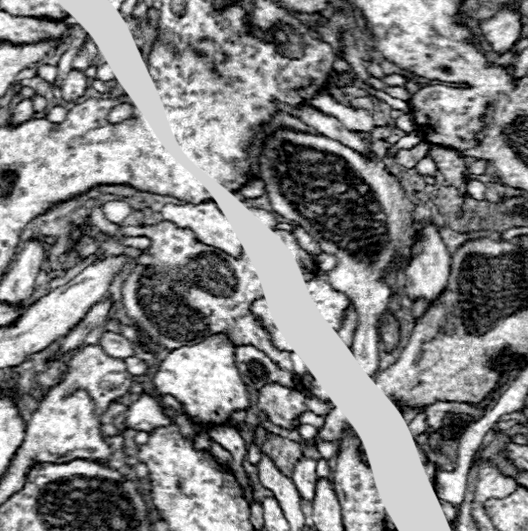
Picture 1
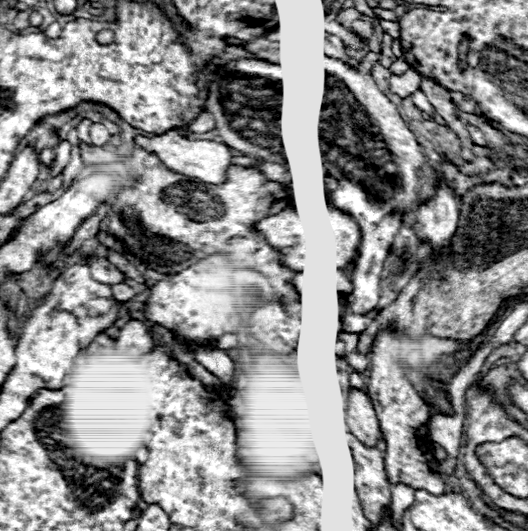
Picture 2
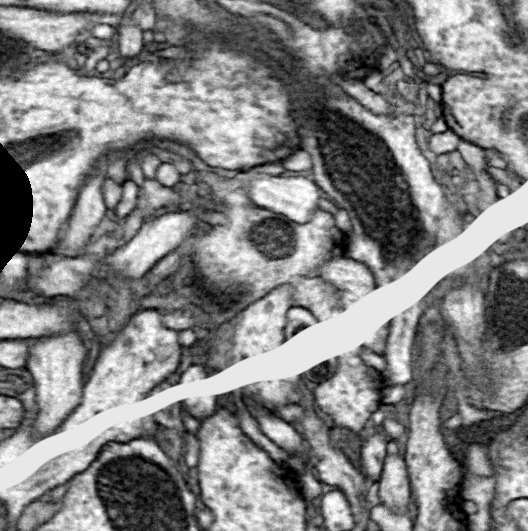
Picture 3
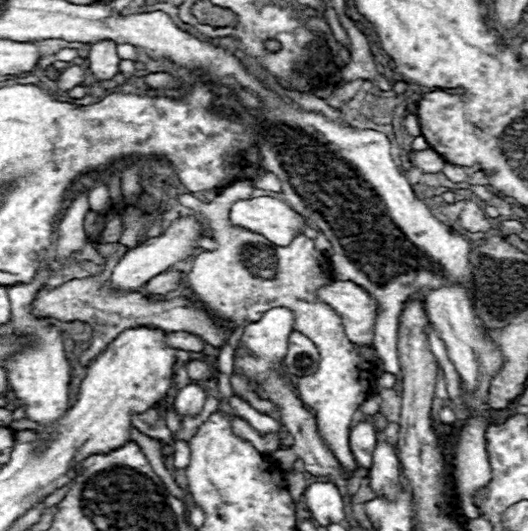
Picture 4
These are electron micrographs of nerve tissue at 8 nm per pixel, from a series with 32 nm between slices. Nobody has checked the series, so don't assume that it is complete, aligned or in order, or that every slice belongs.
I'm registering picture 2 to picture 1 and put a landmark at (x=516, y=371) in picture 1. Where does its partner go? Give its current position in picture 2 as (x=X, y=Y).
(x=512, y=305)

